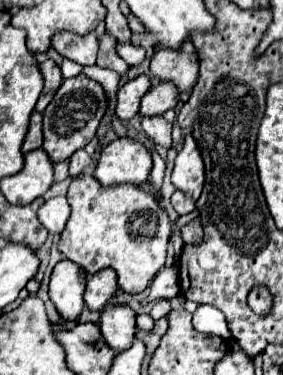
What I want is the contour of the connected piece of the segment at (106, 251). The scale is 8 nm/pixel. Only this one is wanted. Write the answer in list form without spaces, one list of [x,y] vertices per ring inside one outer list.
[[[92,172],[74,178],[66,198],[72,206],[72,214],[58,242],[60,252],[88,274],[114,268],[118,286],[124,292],[142,292],[166,260],[170,218],[160,204],[148,192],[130,184],[102,188]]]

